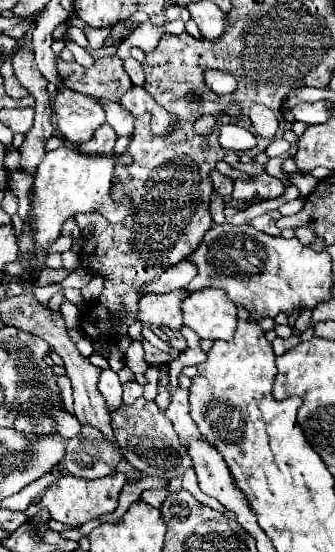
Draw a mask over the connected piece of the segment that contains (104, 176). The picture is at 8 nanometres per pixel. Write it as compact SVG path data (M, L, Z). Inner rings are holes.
M58 147L48 151L34 175L34 193L32 193L32 213L30 213L30 233L34 241L34 251L48 249L62 235L62 227L70 217L78 213L98 211L110 223L120 223L128 215L128 207L110 197L116 155L86 155L74 147Z

